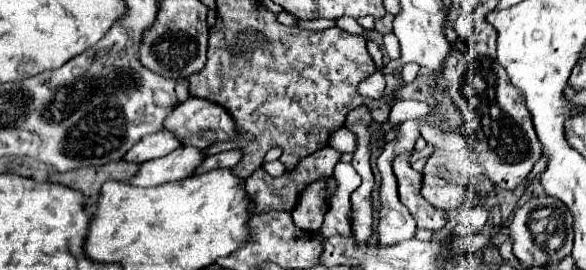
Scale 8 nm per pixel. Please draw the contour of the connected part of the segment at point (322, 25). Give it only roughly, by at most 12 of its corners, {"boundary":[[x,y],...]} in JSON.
{"boundary":[[335,20],[300,21],[303,30],[319,31],[336,26]]}

